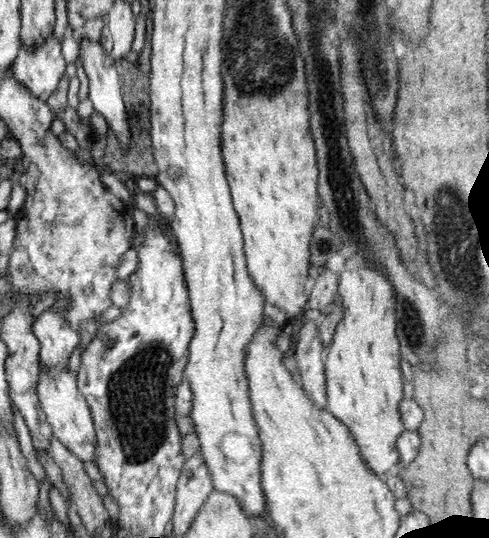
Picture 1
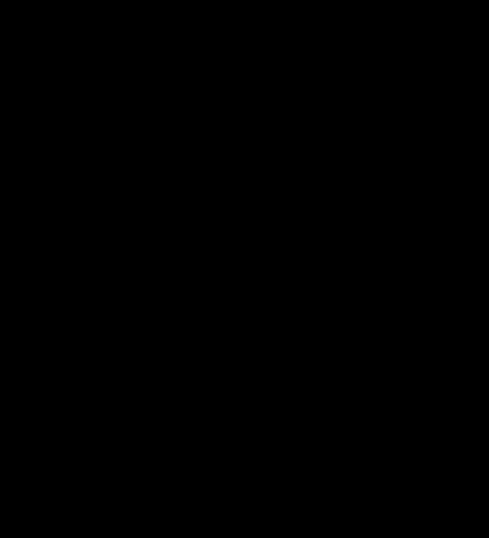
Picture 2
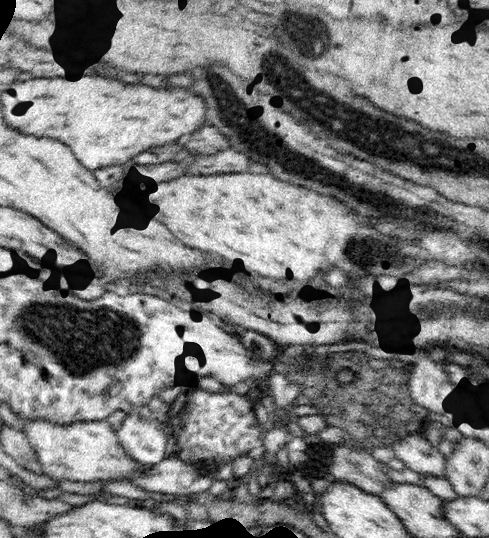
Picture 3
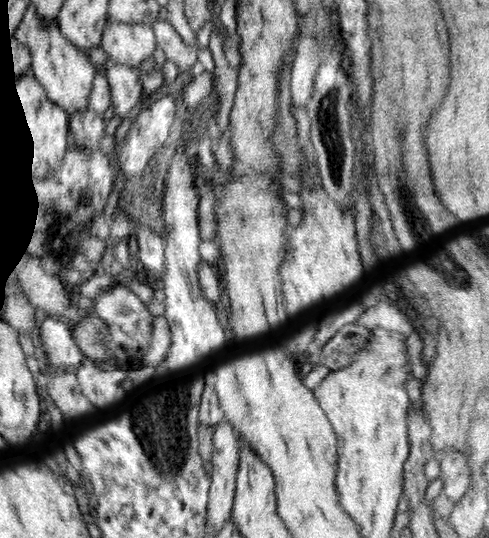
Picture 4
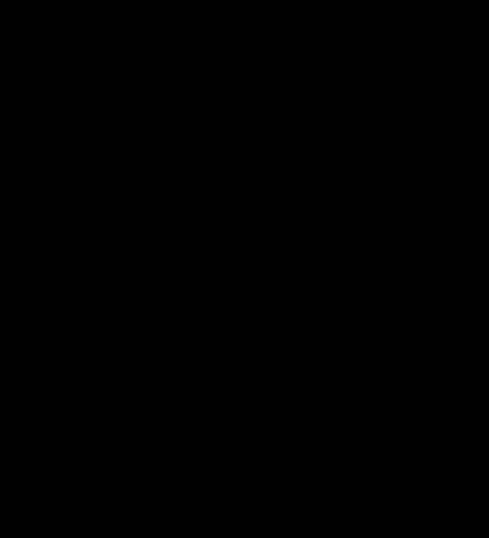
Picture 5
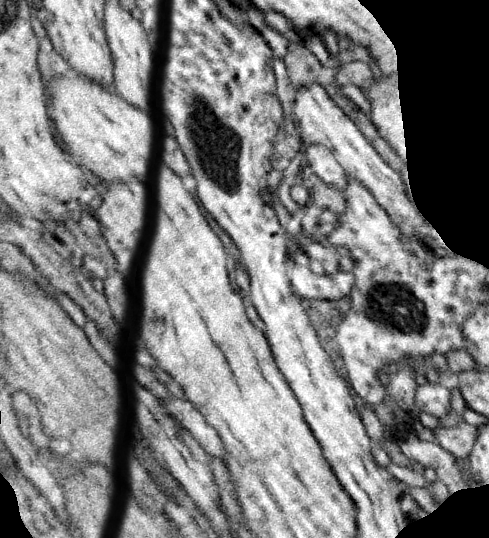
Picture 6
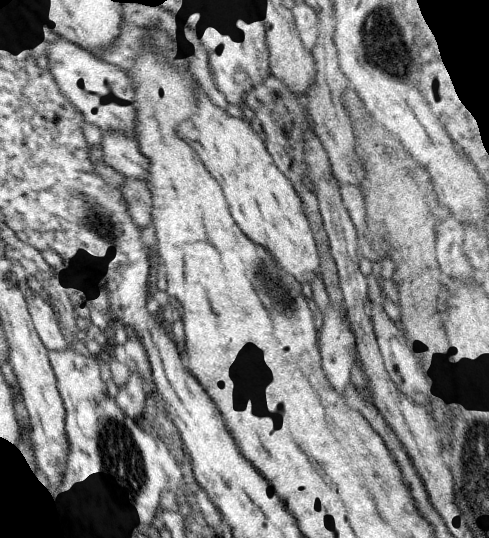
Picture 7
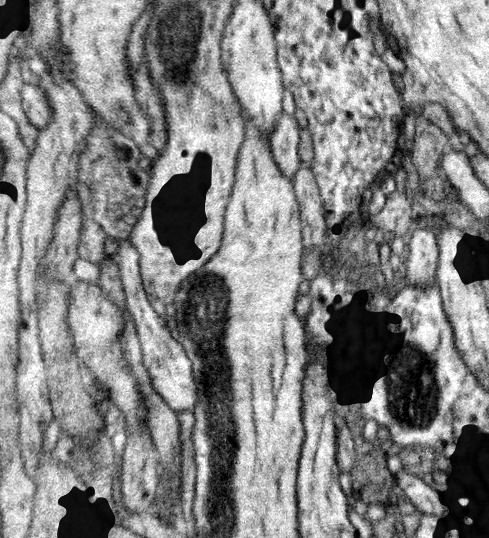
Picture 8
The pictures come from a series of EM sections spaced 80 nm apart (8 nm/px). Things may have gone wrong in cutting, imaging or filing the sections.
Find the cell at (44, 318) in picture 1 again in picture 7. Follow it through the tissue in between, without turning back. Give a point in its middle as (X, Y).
(45, 320)

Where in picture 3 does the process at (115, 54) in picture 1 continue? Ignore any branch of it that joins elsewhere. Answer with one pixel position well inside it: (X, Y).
(428, 386)

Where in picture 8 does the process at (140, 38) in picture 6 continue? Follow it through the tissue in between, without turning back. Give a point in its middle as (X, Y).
(249, 51)

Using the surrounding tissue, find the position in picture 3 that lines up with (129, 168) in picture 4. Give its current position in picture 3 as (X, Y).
(353, 424)

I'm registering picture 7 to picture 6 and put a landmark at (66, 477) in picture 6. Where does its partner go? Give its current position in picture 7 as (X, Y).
(462, 256)

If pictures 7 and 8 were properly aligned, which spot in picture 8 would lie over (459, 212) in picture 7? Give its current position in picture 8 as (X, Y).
(4, 344)

